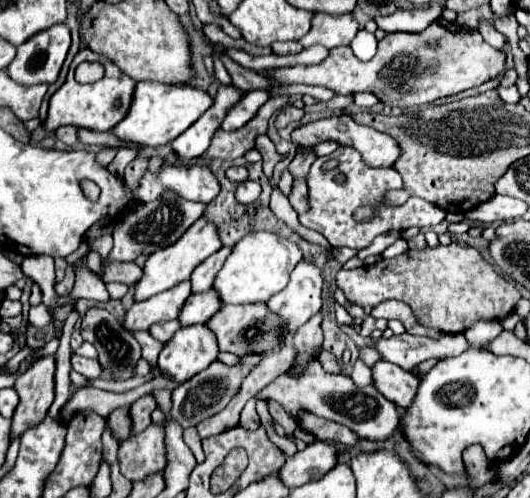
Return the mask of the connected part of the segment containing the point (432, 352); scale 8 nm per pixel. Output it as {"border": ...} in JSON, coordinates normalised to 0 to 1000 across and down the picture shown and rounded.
{"border":[[[770,667],[740,679],[713,679],[702,683],[709,707],[740,727],[758,735],[762,743],[777,743],[785,731],[808,723],[808,719],[845,719],[845,715],[864,715],[883,699],[883,687],[875,671],[838,671],[830,683],[819,679],[800,679],[800,675],[777,675]]]}

